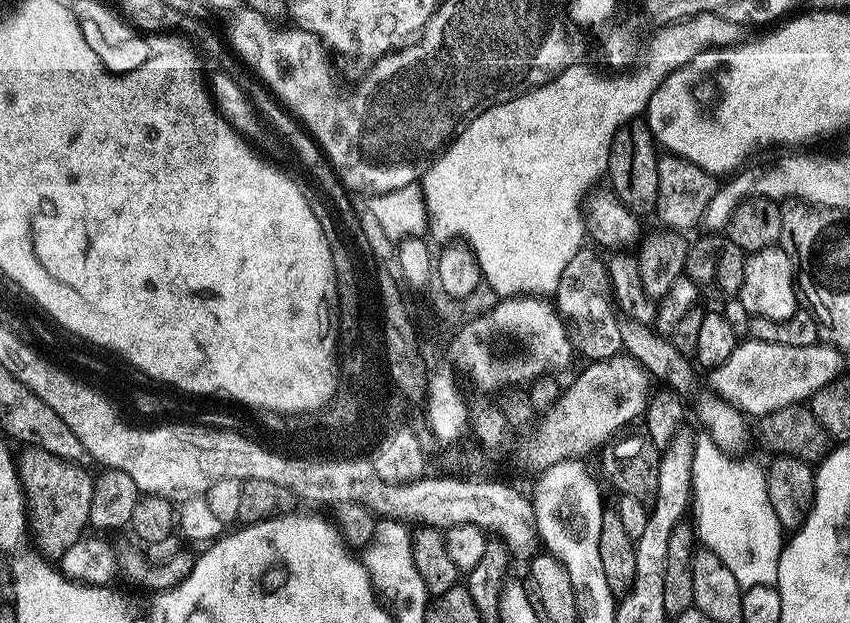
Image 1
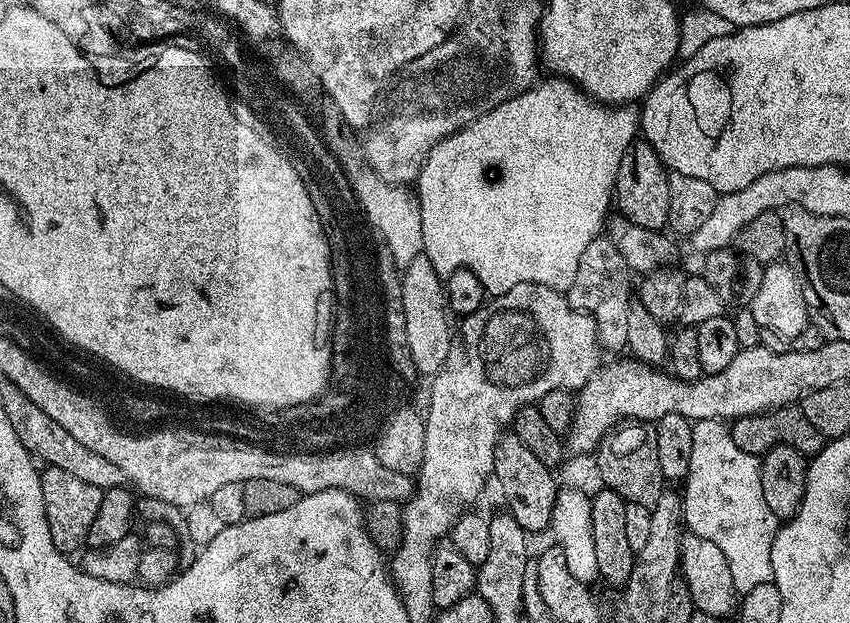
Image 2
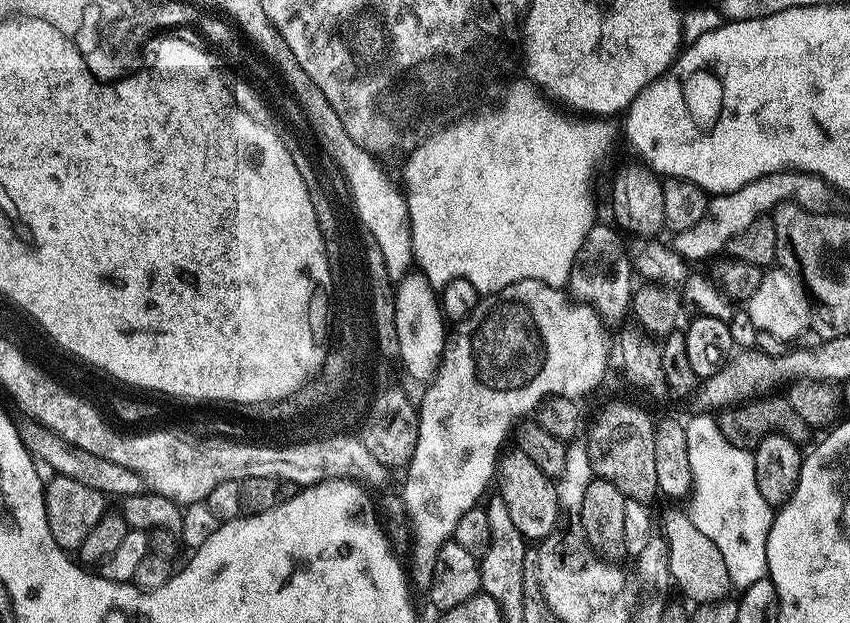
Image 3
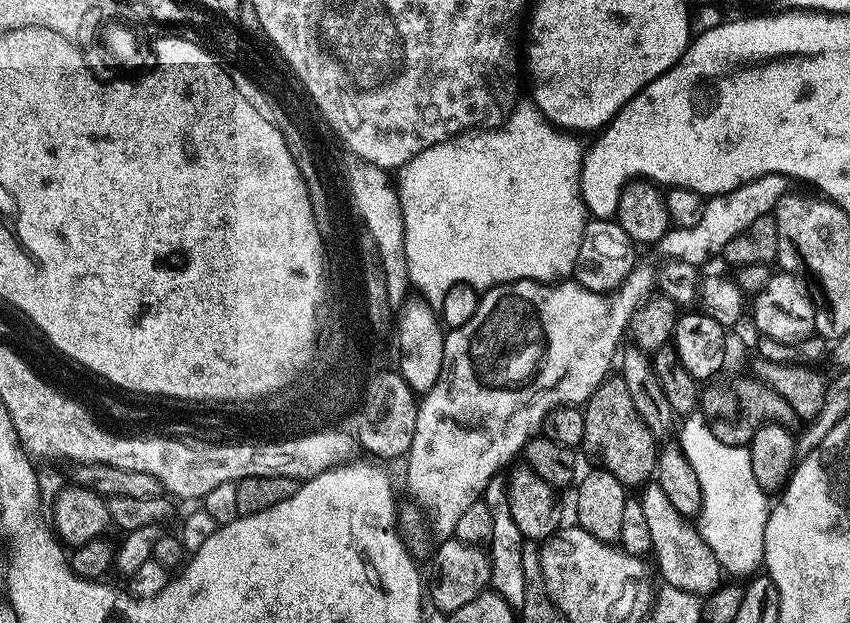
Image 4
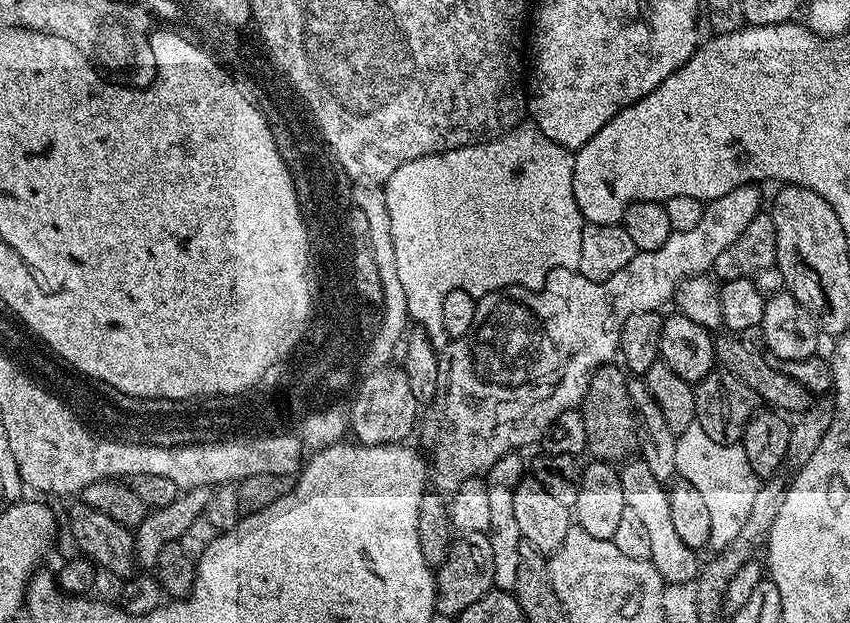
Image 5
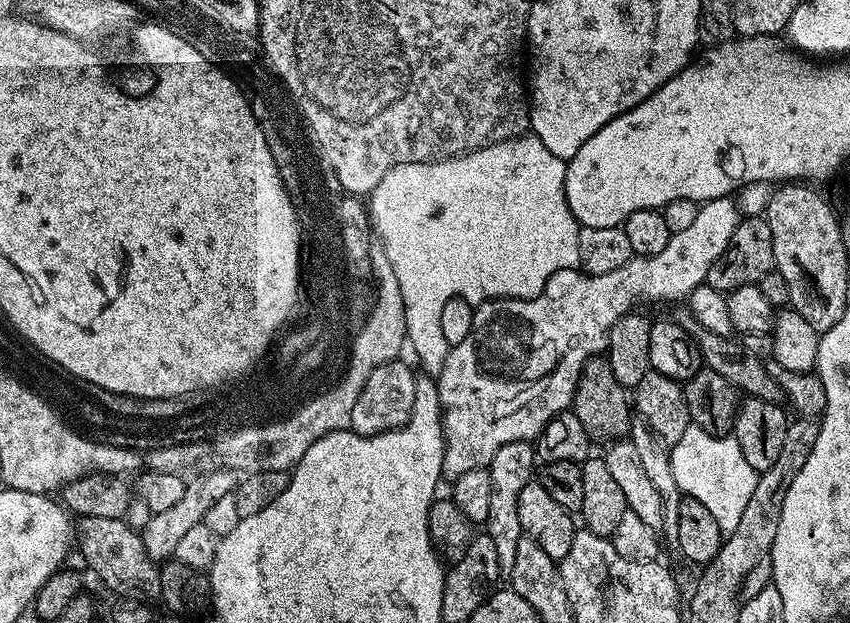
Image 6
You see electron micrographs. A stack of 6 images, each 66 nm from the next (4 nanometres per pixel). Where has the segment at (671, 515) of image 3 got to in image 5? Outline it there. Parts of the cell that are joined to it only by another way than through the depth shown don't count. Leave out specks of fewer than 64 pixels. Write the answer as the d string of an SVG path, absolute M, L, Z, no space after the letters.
M629 458L619 465L620 481L622 482L622 498L625 505L634 507L643 525L647 527L651 541L651 562L660 571L660 576L668 584L695 581L701 567L696 561L697 549L686 546L678 533L674 531L674 522L670 518L670 502L665 485L654 478L650 467L641 458Z

